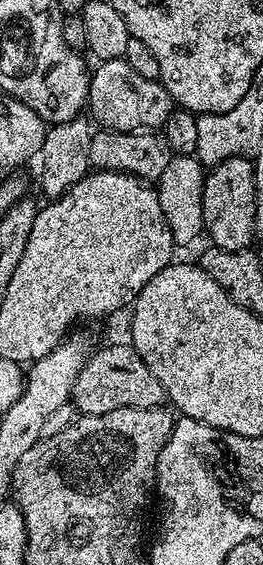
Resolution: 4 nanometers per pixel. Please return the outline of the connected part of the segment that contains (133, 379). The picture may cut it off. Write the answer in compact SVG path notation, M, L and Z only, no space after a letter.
M128 342L109 343L92 352L73 386L71 402L81 415L102 415L115 409L160 407L167 396L159 377L147 369L143 357Z

